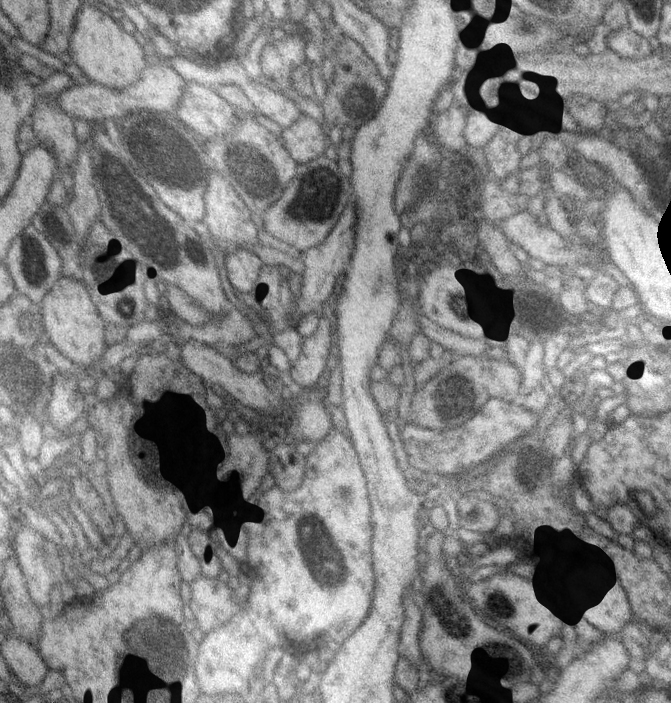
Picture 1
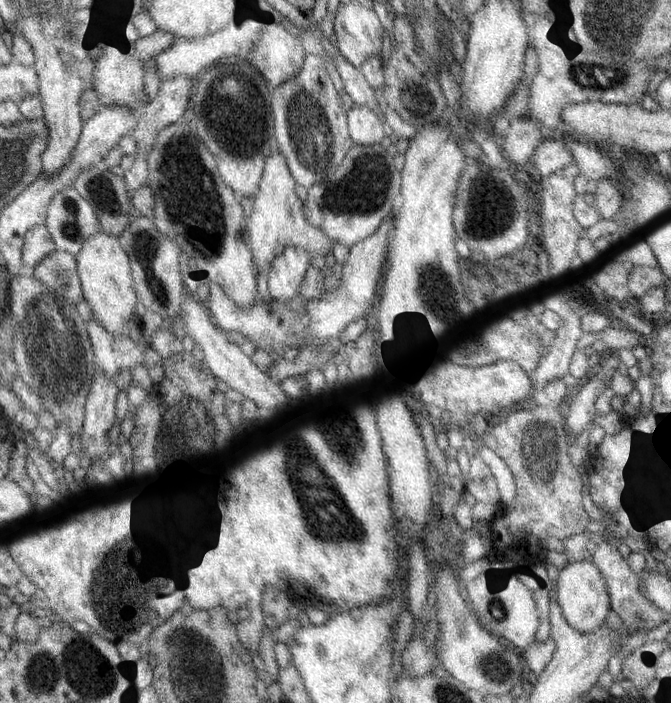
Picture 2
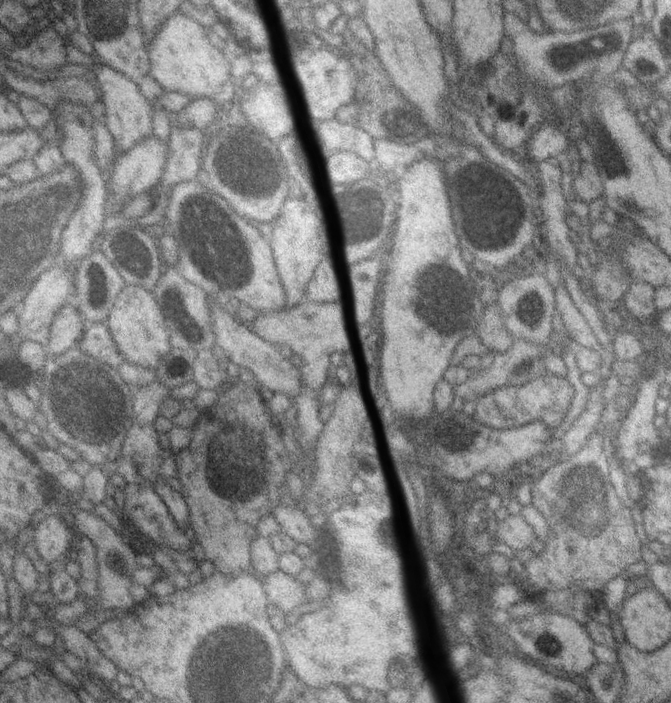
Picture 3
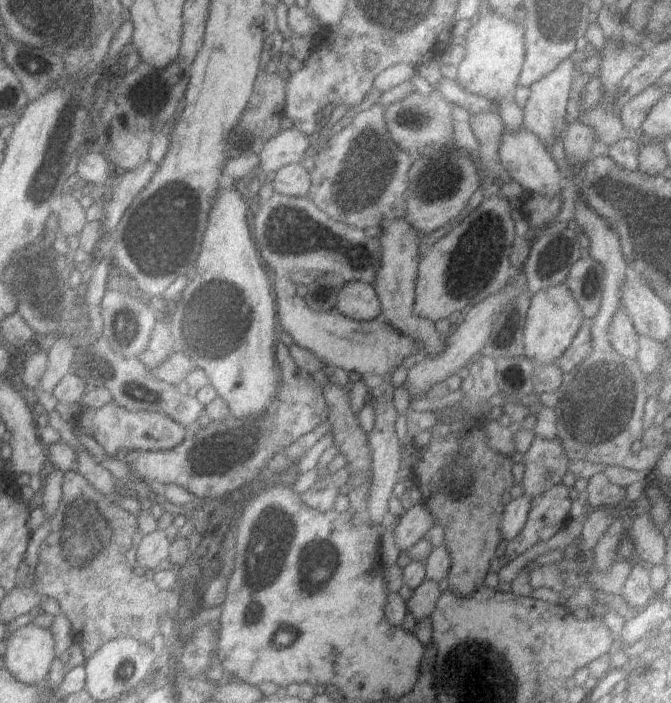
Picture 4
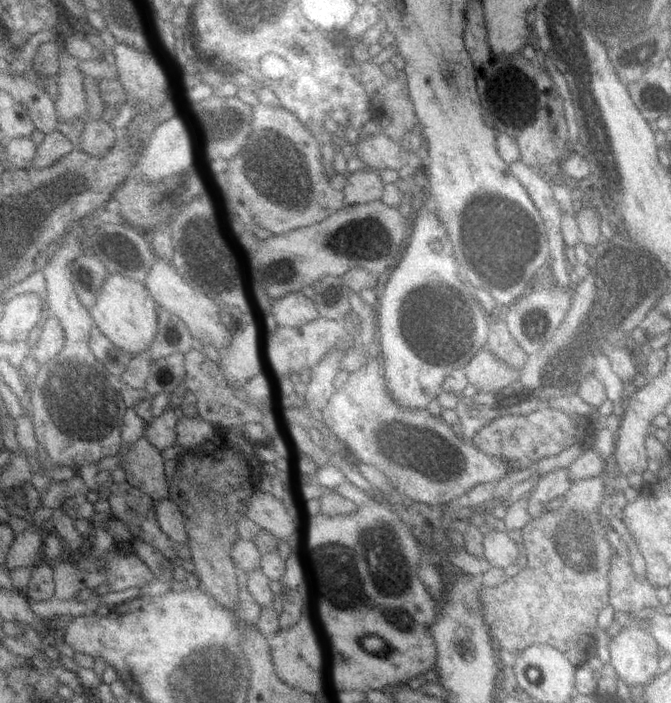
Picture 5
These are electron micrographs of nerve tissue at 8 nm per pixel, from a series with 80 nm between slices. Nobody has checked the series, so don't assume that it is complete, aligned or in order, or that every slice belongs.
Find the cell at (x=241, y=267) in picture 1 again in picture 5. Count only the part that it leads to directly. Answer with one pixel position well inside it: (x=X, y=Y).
(x=295, y=310)

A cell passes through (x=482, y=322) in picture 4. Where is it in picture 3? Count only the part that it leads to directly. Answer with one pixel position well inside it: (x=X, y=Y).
(x=244, y=347)

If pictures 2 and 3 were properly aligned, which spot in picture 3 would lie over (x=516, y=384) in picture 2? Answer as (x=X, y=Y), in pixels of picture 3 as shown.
(x=555, y=438)

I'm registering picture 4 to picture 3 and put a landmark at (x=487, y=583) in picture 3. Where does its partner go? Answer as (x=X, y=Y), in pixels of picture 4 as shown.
(x=171, y=600)

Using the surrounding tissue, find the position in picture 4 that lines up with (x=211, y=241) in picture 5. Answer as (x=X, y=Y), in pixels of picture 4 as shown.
(x=479, y=247)

